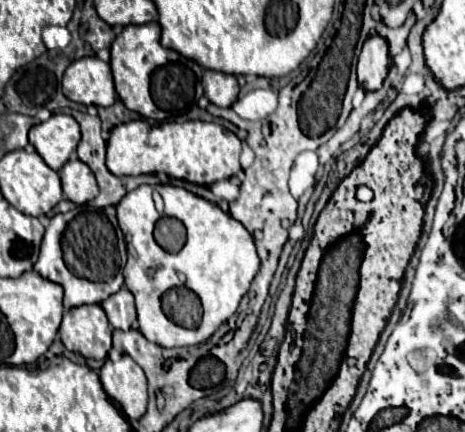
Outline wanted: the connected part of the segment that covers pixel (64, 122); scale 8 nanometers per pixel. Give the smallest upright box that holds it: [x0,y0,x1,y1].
[30,114,80,170]

